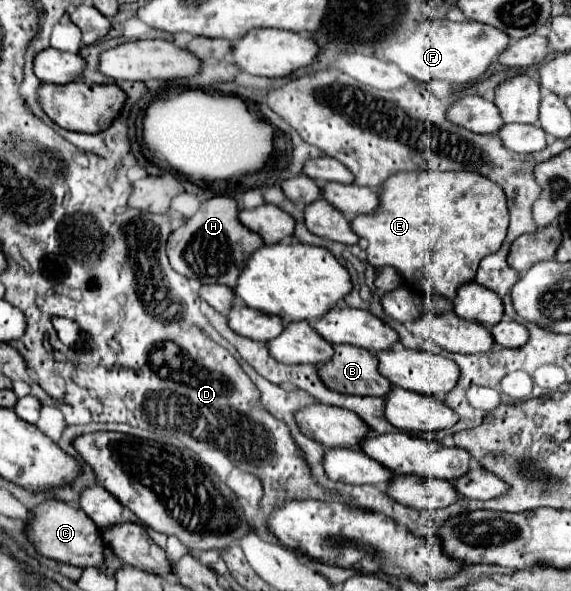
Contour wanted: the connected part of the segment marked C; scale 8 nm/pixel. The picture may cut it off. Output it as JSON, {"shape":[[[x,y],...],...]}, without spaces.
{"shape":[[[45,501],[33,511],[33,519],[29,521],[29,539],[35,549],[61,563],[69,563],[75,567],[99,567],[105,561],[105,543],[99,533],[99,527],[83,513],[83,509],[75,509],[73,505],[61,501]]]}

